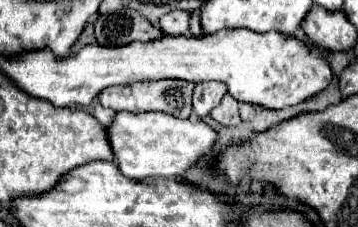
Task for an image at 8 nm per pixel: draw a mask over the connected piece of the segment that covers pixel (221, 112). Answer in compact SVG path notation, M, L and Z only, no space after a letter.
M227 94L227 96L221 100L221 104L219 104L217 108L213 108L211 116L213 116L217 122L225 124L225 126L239 126L239 124L241 124L239 102L237 102L231 94Z

